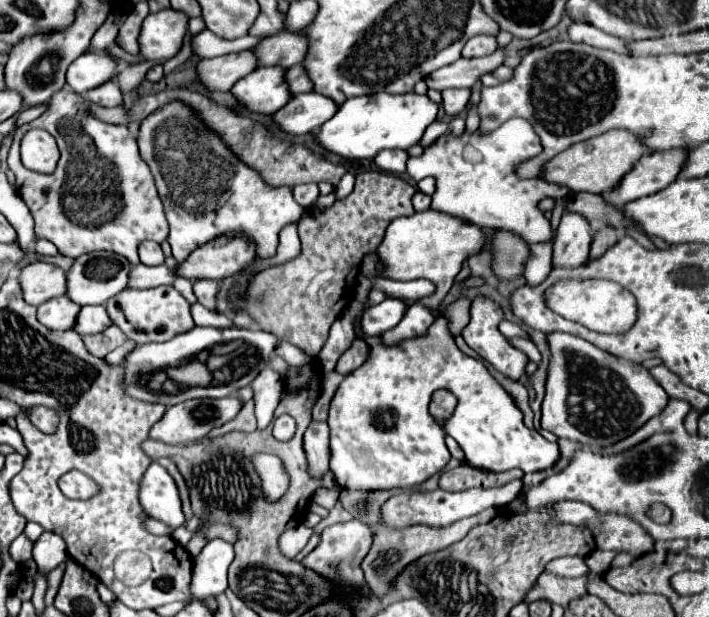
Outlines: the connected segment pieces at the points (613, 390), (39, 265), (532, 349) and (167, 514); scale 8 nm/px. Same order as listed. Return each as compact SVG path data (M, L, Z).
M562 331L546 333L546 343L550 349L550 369L546 379L546 397L542 403L542 427L552 431L554 435L578 441L582 445L604 447L632 435L648 419L664 411L668 403L668 393L640 363L614 357L612 353L598 349L582 337Z
M36 261L20 271L20 285L26 303L38 307L48 299L66 293L66 273L52 263Z
M515 337L509 339L509 342L517 349L526 354L526 356L536 362L537 364L541 361L541 355L534 343L529 339L523 339L521 337Z
M152 461L142 479L140 503L152 519L164 521L172 529L178 529L184 523L178 487L170 477L170 473L156 461Z

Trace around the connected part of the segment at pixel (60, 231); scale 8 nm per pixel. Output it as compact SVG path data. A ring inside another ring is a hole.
M62 87L52 95L50 105L46 113L42 113L38 119L32 123L26 123L14 131L12 137L12 147L8 153L8 167L16 175L16 191L22 197L22 201L28 205L34 223L36 223L36 237L48 239L56 245L60 255L66 257L80 257L90 251L112 251L122 257L126 257L132 265L138 265L138 245L146 239L152 239L156 243L162 243L168 237L168 223L166 215L162 211L162 201L158 197L154 177L148 169L148 165L142 161L138 153L136 139L124 125L110 125L102 123L88 111L88 101L86 97L74 93L72 89ZM40 127L46 129L48 133L54 135L58 147L60 147L60 161L58 167L52 175L40 175L36 171L30 171L22 165L20 161L20 141L26 131Z

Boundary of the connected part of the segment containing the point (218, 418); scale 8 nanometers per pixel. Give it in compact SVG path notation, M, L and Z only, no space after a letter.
M224 397L224 399L192 399L184 401L178 405L172 405L166 409L162 419L150 429L150 437L170 443L170 445L180 445L180 443L194 443L196 439L206 437L212 429L232 421L238 411L242 409L242 401L238 397Z

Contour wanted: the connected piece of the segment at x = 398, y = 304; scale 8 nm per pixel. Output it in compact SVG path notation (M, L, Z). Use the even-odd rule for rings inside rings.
M384 299L378 305L372 305L364 311L364 327L366 327L366 335L382 335L388 329L396 327L400 323L400 319L404 317L406 305L398 299Z

